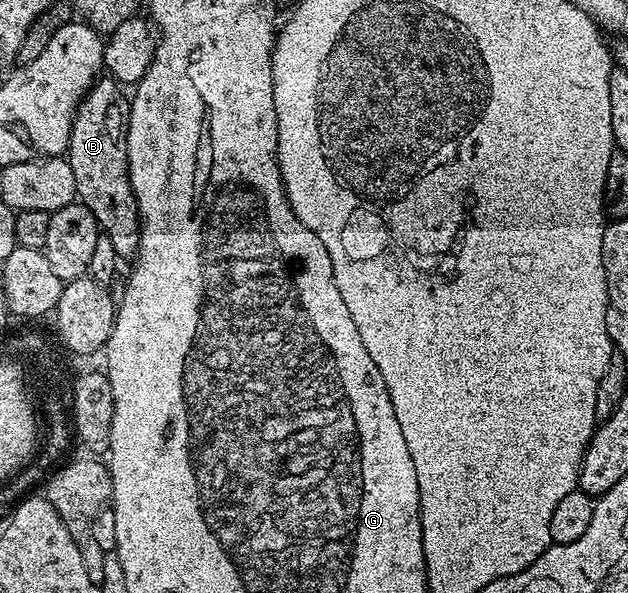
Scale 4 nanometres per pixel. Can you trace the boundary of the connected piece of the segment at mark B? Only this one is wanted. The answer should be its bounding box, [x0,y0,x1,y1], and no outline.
[66,78,140,258]

